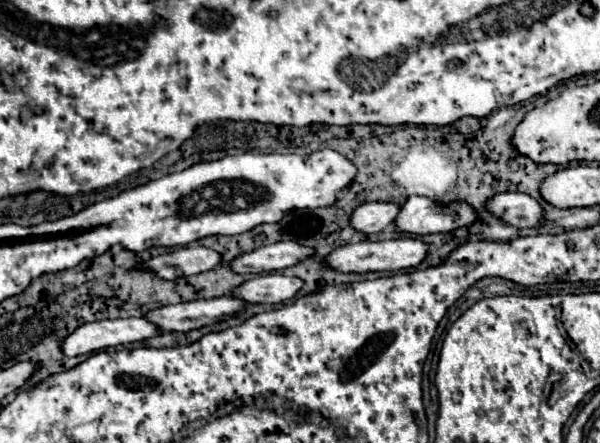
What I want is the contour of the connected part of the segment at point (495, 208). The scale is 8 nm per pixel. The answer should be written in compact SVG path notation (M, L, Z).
M500 193L484 203L486 211L500 217L514 227L536 227L542 223L544 213L536 199L524 193Z

